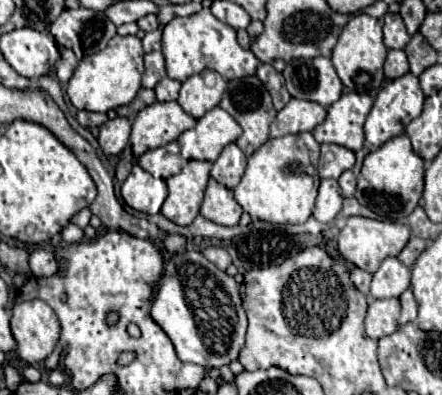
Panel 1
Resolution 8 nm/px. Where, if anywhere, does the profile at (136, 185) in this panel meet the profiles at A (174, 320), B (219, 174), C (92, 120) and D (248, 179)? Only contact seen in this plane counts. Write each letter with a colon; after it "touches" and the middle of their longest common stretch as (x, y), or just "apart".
A: apart
B: apart
C: apart
D: apart

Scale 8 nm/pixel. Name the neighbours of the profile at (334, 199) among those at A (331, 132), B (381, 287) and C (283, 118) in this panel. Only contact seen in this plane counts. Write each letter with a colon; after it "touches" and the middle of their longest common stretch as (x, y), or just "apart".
A: apart
B: apart
C: apart

